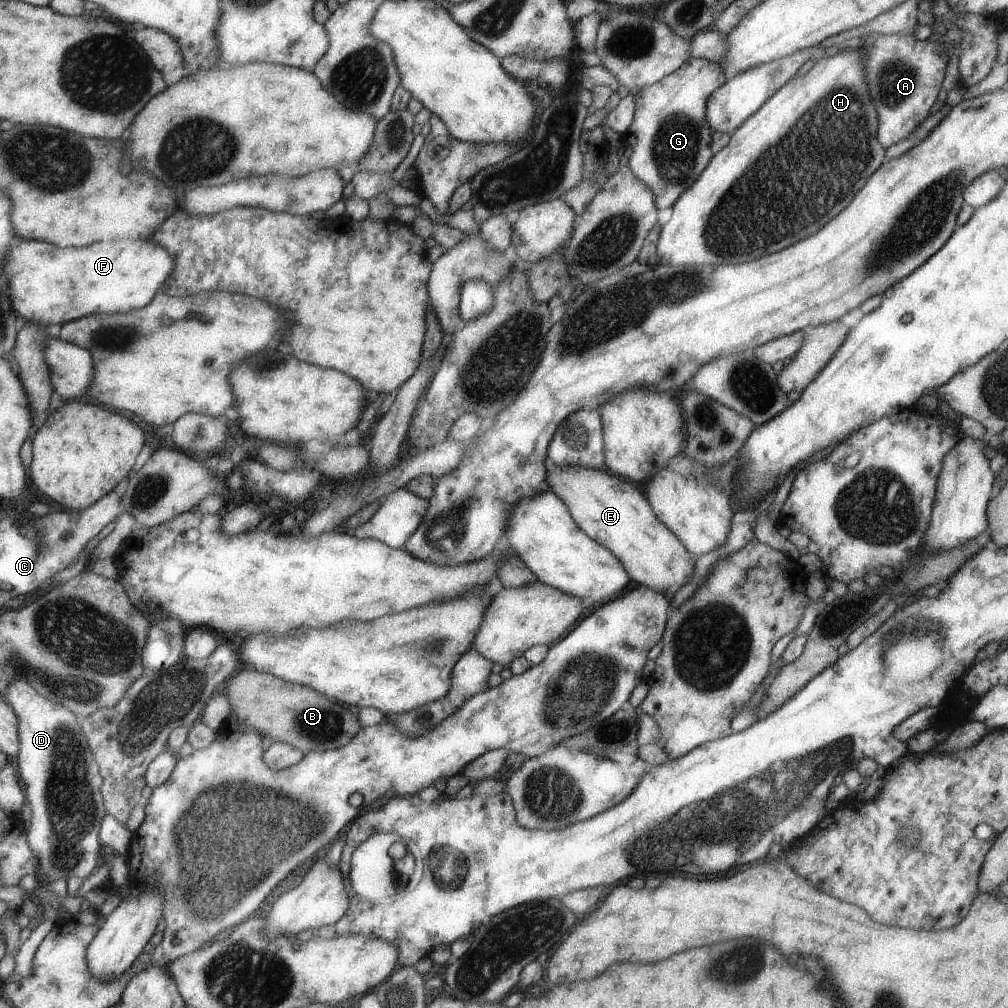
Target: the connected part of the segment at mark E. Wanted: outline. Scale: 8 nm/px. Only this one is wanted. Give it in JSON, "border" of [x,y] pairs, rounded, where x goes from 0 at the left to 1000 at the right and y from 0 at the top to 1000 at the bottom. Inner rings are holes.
{"border":[[[550,461],[542,467],[545,487],[563,503],[568,518],[590,538],[599,542],[616,559],[626,579],[640,580],[659,587],[666,594],[670,586],[686,571],[688,553],[680,546],[674,535],[648,510],[642,495],[634,488],[630,479],[602,470],[594,465],[582,465],[576,461]]]}

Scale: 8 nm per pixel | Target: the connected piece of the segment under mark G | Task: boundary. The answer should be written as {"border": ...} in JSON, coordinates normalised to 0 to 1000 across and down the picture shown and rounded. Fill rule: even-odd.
{"border":[[[686,57],[655,80],[636,87],[629,95],[628,117],[622,129],[615,133],[615,139],[618,146],[626,148],[622,159],[624,169],[648,191],[652,207],[666,205],[674,193],[693,177],[705,159],[707,152],[703,142],[706,129],[699,117],[700,99],[721,76],[719,69],[711,63]]]}

